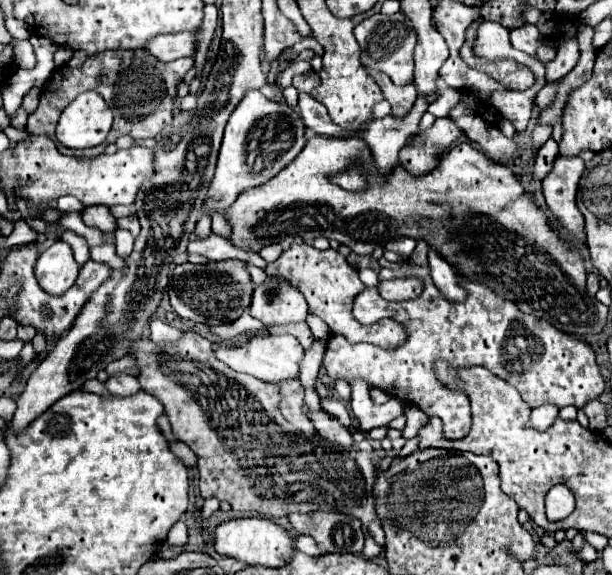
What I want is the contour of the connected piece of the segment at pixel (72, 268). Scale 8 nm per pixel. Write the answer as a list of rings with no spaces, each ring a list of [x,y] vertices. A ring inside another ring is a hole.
[[[64,241],[52,243],[36,261],[36,279],[40,287],[50,295],[62,295],[68,291],[76,277],[78,277],[80,265],[74,261],[72,249]]]

